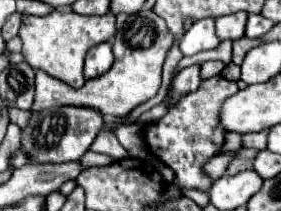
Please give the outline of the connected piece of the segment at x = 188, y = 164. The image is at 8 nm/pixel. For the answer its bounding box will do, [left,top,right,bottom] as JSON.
[143,76,237,192]

